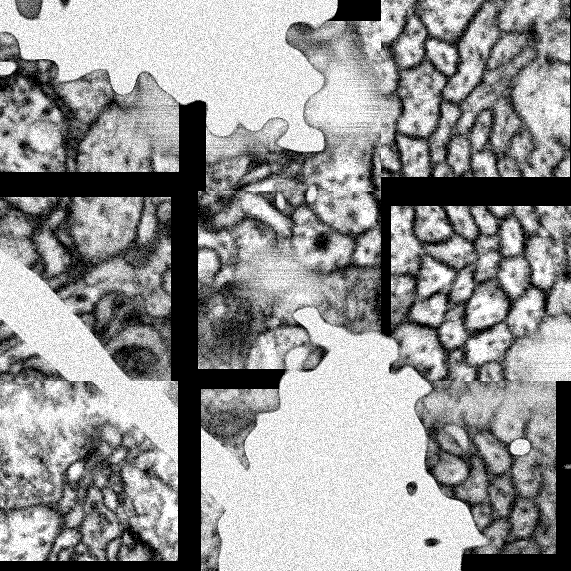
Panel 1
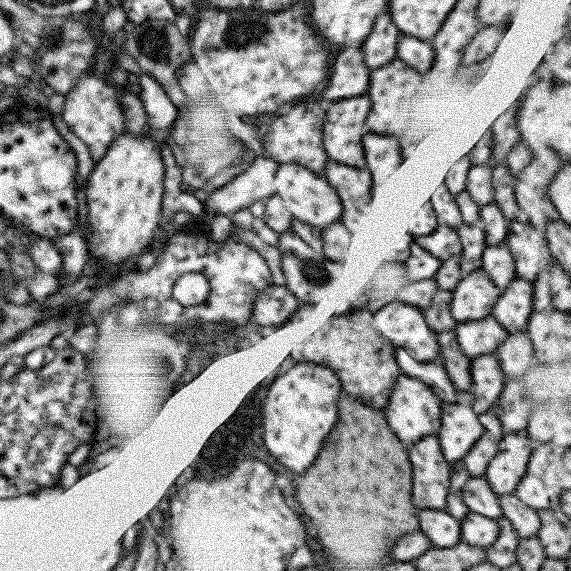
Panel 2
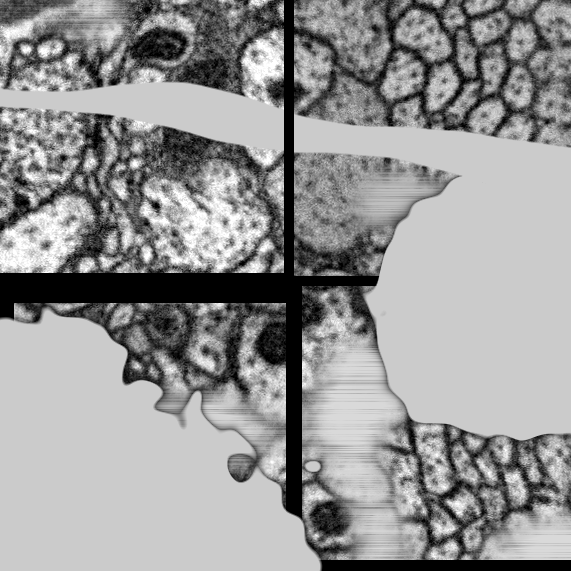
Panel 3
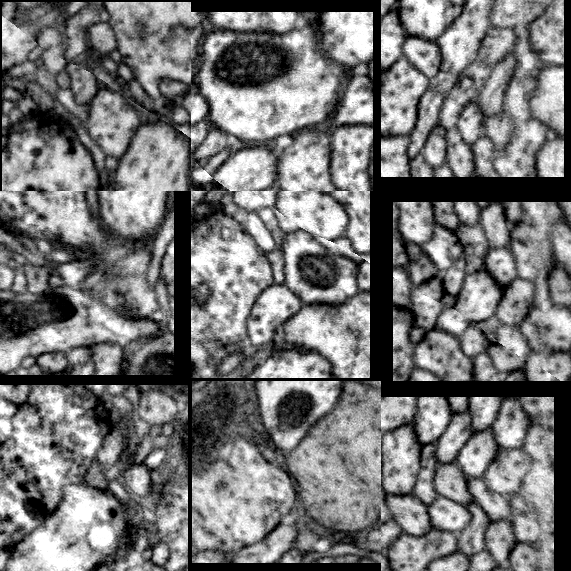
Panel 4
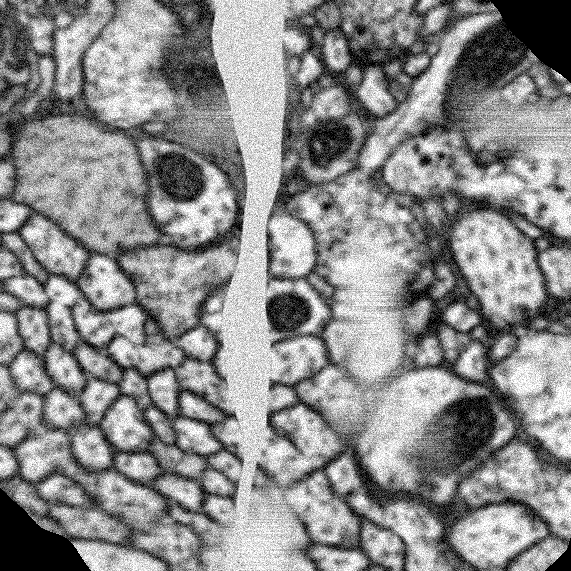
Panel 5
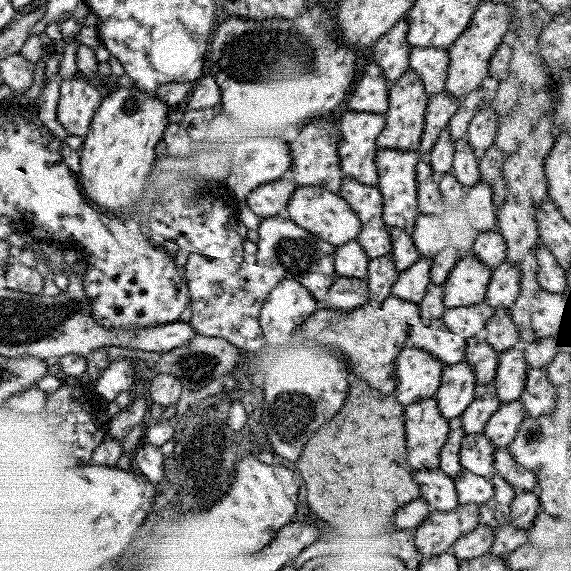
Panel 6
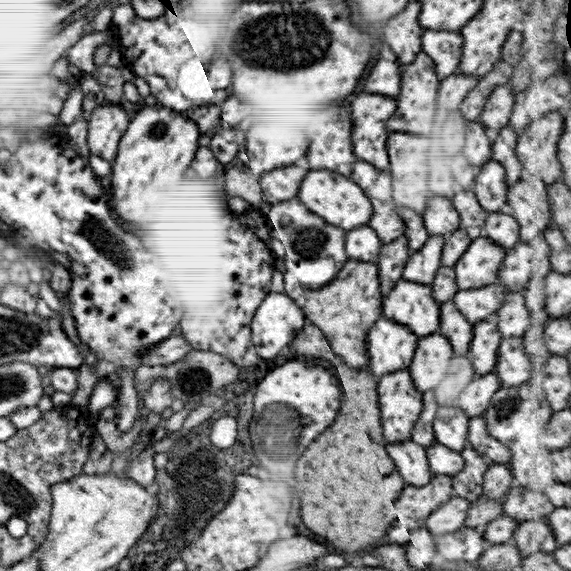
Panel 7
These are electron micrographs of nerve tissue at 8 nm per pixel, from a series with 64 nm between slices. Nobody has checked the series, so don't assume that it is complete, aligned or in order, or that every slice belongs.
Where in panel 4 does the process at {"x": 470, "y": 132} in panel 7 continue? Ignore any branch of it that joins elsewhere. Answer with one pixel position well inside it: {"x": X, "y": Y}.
{"x": 459, "y": 157}

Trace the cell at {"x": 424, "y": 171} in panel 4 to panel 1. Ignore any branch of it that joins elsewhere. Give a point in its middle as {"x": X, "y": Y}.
{"x": 459, "y": 216}

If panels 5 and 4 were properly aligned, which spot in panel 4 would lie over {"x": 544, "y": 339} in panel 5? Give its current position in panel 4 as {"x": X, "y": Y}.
{"x": 140, "y": 69}

